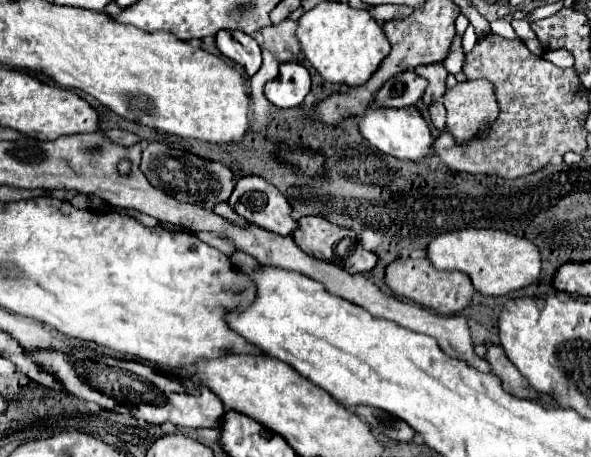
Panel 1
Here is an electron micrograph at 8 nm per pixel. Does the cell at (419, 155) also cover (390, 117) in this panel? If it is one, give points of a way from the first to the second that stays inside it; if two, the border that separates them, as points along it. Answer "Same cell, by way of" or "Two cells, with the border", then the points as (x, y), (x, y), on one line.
Same cell, by way of (407, 143)

